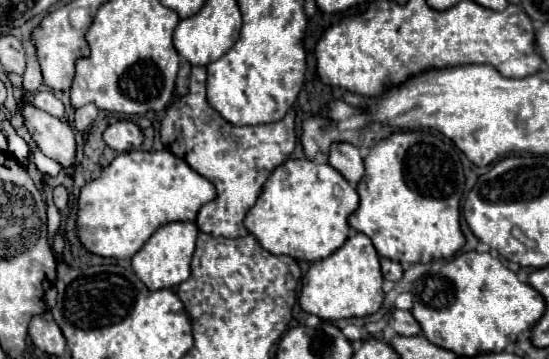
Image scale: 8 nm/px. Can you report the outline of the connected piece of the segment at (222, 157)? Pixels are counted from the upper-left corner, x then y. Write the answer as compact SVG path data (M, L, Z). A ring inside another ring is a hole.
M205 67L191 69L189 93L175 93L173 103L165 109L159 129L161 143L199 175L209 179L217 189L217 197L205 203L197 213L195 225L199 231L213 237L247 237L249 231L243 225L245 213L255 205L267 175L271 175L271 171L279 167L297 145L297 111L291 109L281 121L275 123L255 127L231 125L205 101L205 77Z

